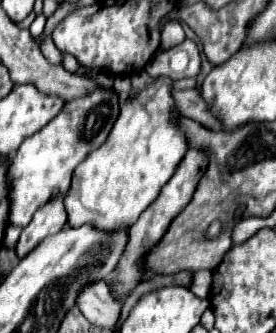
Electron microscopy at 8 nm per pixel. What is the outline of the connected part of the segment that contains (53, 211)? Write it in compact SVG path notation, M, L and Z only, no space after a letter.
M55 197L51 201L47 201L47 205L43 205L43 209L39 209L39 213L35 213L35 217L31 219L31 225L27 225L27 229L23 229L19 241L17 241L17 255L25 257L31 249L35 249L47 235L59 233L65 223L67 223L67 211L63 207L63 197Z

